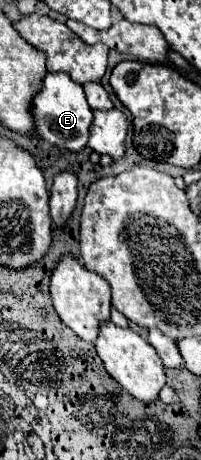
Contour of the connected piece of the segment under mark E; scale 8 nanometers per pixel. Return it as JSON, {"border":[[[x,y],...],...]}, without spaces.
{"border":[[[63,72],[47,74],[45,86],[35,96],[33,102],[35,102],[33,118],[35,118],[37,134],[43,140],[59,146],[61,150],[69,150],[69,152],[81,152],[87,146],[89,128],[91,128],[91,122],[93,122],[93,112],[91,112],[91,108],[85,100],[83,86],[73,84],[73,80],[69,80],[69,76],[65,76]]]}

